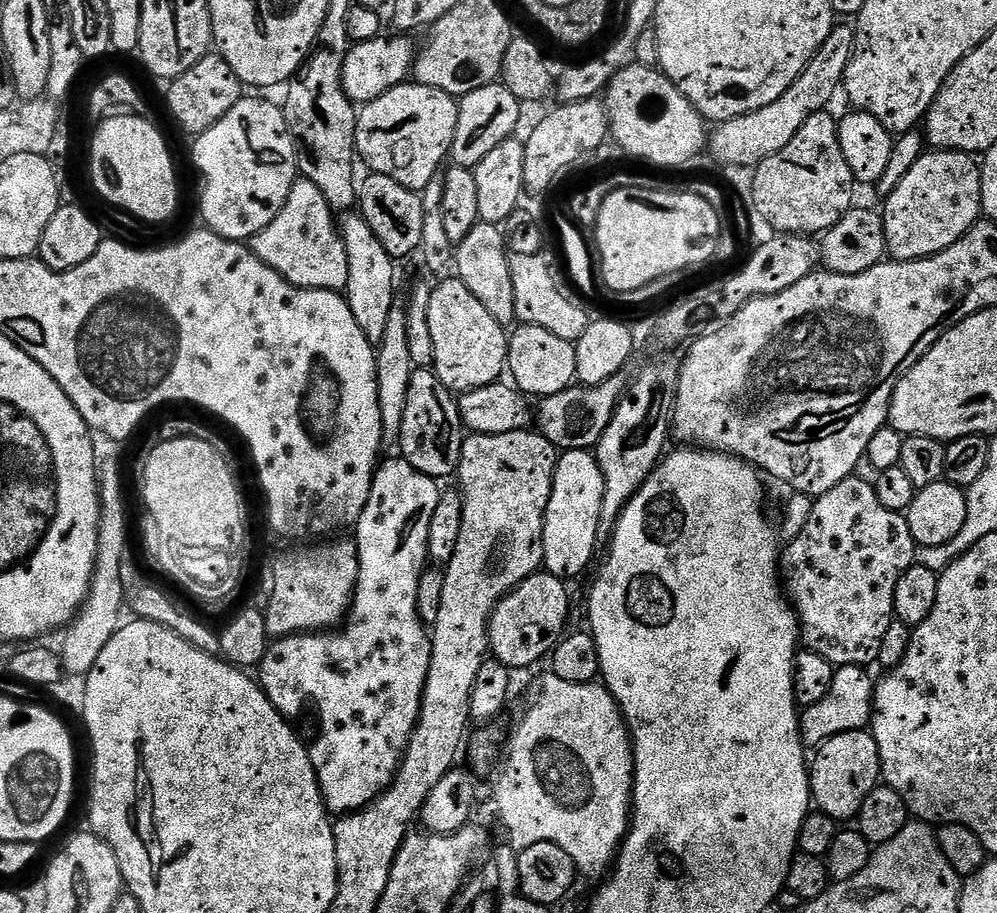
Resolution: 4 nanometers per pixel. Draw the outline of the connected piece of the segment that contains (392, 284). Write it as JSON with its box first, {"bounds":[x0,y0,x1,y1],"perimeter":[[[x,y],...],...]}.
{"bounds":[338,211,398,346],"perimeter":[[[359,211],[343,213],[338,220],[340,239],[346,246],[346,258],[350,266],[350,278],[346,289],[346,299],[350,306],[350,314],[354,314],[354,322],[362,329],[362,334],[378,346],[382,336],[386,334],[386,325],[390,322],[390,310],[398,303],[396,296],[396,264],[397,261],[386,254],[386,246],[378,242],[374,230],[366,222]]]}

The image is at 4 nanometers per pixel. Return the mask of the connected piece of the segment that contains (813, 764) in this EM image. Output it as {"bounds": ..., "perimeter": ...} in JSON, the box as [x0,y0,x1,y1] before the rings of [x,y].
{"bounds":[810,731,881,822],"perimeter":[[[871,731],[847,732],[830,738],[826,743],[815,749],[810,760],[810,779],[812,781],[812,799],[819,811],[825,812],[831,820],[843,822],[843,820],[855,821],[862,810],[862,802],[881,783],[880,755],[878,754],[878,742],[874,742]]]}

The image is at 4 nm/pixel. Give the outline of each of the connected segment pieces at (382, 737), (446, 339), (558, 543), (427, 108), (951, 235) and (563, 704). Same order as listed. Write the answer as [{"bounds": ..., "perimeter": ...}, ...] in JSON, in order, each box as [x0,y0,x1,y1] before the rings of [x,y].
[{"bounds":[258,458,441,814],"perimeter":[[[403,458],[388,460],[379,465],[376,474],[372,478],[372,489],[370,498],[362,510],[359,520],[354,525],[354,543],[358,550],[359,558],[359,580],[356,583],[356,592],[353,596],[352,607],[346,623],[339,630],[325,630],[319,634],[305,632],[293,634],[283,638],[276,638],[268,645],[268,652],[262,658],[258,666],[258,683],[270,698],[270,702],[277,708],[285,718],[293,718],[303,710],[307,704],[313,704],[316,712],[320,715],[320,737],[310,744],[310,755],[312,765],[316,771],[316,777],[320,783],[320,793],[324,795],[324,806],[332,814],[347,814],[358,812],[368,807],[377,796],[394,781],[396,772],[403,760],[404,752],[408,748],[409,738],[416,729],[420,719],[421,696],[424,693],[426,678],[429,674],[430,658],[432,657],[432,639],[427,625],[418,614],[418,582],[421,574],[426,570],[428,559],[428,535],[430,534],[430,518],[434,518],[434,510],[438,510],[440,501],[441,485],[431,476],[422,474],[410,466]]]},{"bounds":[430,278,508,394],"perimeter":[[[458,278],[435,285],[430,294],[430,338],[434,342],[432,364],[437,378],[453,394],[478,390],[497,383],[508,366],[508,337],[505,325],[486,311],[486,306],[466,290]]]},{"bounds":[544,448,604,582],"perimeter":[[[579,448],[559,453],[554,470],[550,502],[544,515],[544,562],[547,572],[565,582],[572,582],[588,568],[592,555],[598,551],[596,539],[602,514],[604,479],[595,455]]]},{"bounds":[356,82,459,193],"perimeter":[[[415,82],[394,86],[382,98],[374,98],[374,102],[359,109],[356,155],[369,173],[394,178],[411,192],[423,193],[449,159],[454,130],[458,130],[459,109],[457,97],[446,94],[446,90]]]},{"bounds":[883,150,981,261],"perimeter":[[[928,150],[883,201],[887,255],[893,261],[924,260],[954,246],[981,219],[981,165],[966,152]]]},{"bounds":[496,674,634,877],"perimeter":[[[545,674],[528,709],[521,714],[520,721],[508,736],[503,760],[499,765],[500,777],[496,780],[496,808],[508,834],[509,847],[519,854],[538,842],[557,844],[570,854],[576,863],[577,873],[603,877],[613,867],[624,835],[628,832],[634,774],[632,737],[628,734],[628,725],[624,723],[624,715],[616,699],[603,683],[562,682],[562,678]]]}]

